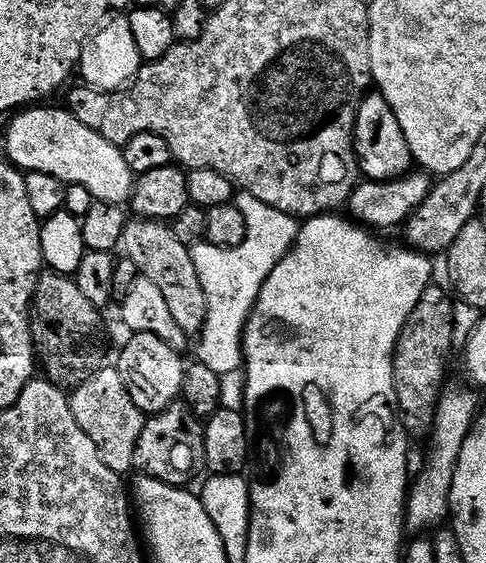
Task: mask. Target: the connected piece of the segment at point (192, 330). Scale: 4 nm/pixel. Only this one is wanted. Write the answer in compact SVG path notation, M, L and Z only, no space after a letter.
M134 216L127 219L118 236L115 253L131 260L141 277L154 282L161 289L170 316L177 321L185 335L197 335L205 318L205 293L200 286L196 266L192 262L191 249L184 244L163 221Z

